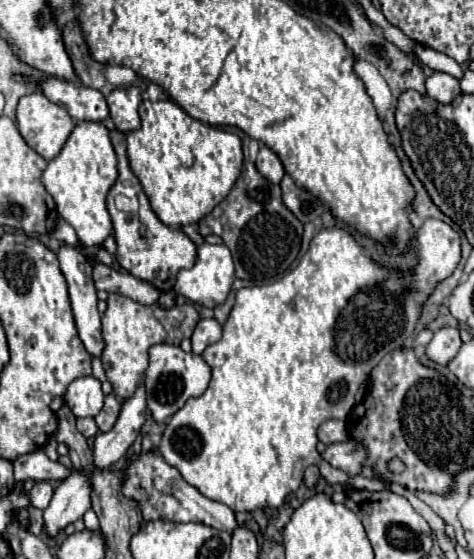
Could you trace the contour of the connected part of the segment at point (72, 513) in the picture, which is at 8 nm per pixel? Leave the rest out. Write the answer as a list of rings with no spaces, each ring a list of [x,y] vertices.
[[[73,470],[71,478],[63,480],[55,490],[49,508],[45,510],[45,534],[55,538],[65,526],[79,520],[87,508],[91,508],[91,486],[87,476]]]

